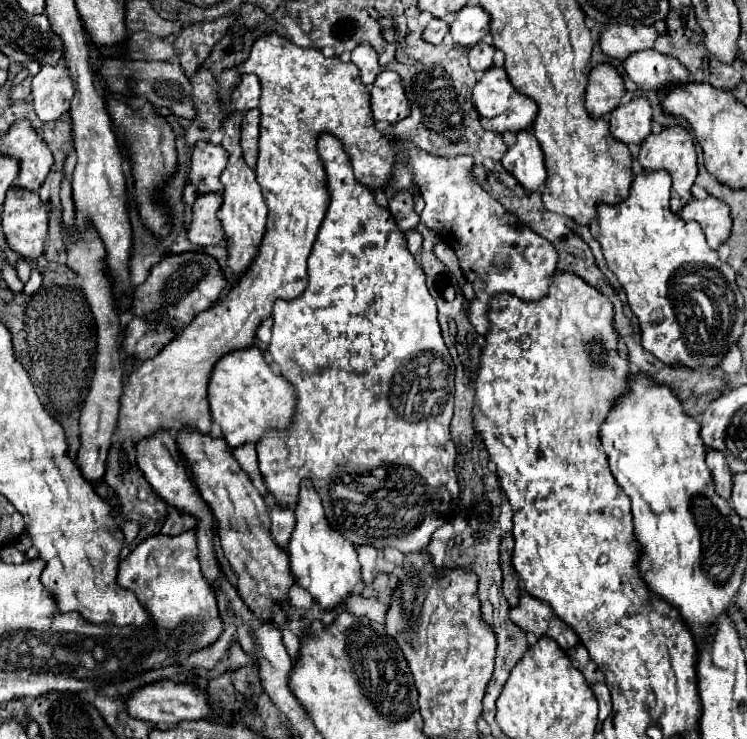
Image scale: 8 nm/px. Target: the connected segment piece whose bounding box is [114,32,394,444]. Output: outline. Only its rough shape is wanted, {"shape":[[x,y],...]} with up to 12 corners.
{"shape":[[260,36],[250,270],[124,382],[114,442],[210,434],[214,362],[306,288],[328,208],[316,138],[372,190],[394,148],[358,66]]}

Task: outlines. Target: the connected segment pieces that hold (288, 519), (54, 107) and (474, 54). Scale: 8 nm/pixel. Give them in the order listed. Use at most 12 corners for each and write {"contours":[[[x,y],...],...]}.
{"contours":[[[308,478],[270,536],[296,584],[330,610],[362,580],[352,542],[328,526]],[[44,66],[32,78],[34,110],[58,120],[74,96],[66,66]],[[484,42],[468,54],[472,70],[488,70],[496,48]]]}

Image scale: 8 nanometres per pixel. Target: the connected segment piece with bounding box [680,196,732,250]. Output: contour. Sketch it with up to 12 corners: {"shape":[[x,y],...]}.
{"shape":[[692,198],[682,220],[694,220],[710,248],[730,236],[730,210],[718,198]]}

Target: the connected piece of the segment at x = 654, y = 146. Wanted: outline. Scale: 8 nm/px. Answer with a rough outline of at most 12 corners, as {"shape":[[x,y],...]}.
{"shape":[[666,126],[640,144],[648,172],[670,172],[672,212],[692,198],[696,152],[684,126]]}

